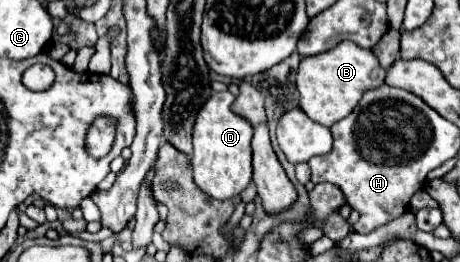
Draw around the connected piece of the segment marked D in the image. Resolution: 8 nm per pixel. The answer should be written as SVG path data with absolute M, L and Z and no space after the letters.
M213 92L211 100L203 104L199 116L195 118L193 128L193 170L195 170L195 184L209 196L217 200L227 200L239 196L247 184L251 182L251 136L253 126L247 118L235 114L231 110L235 96L225 92Z

